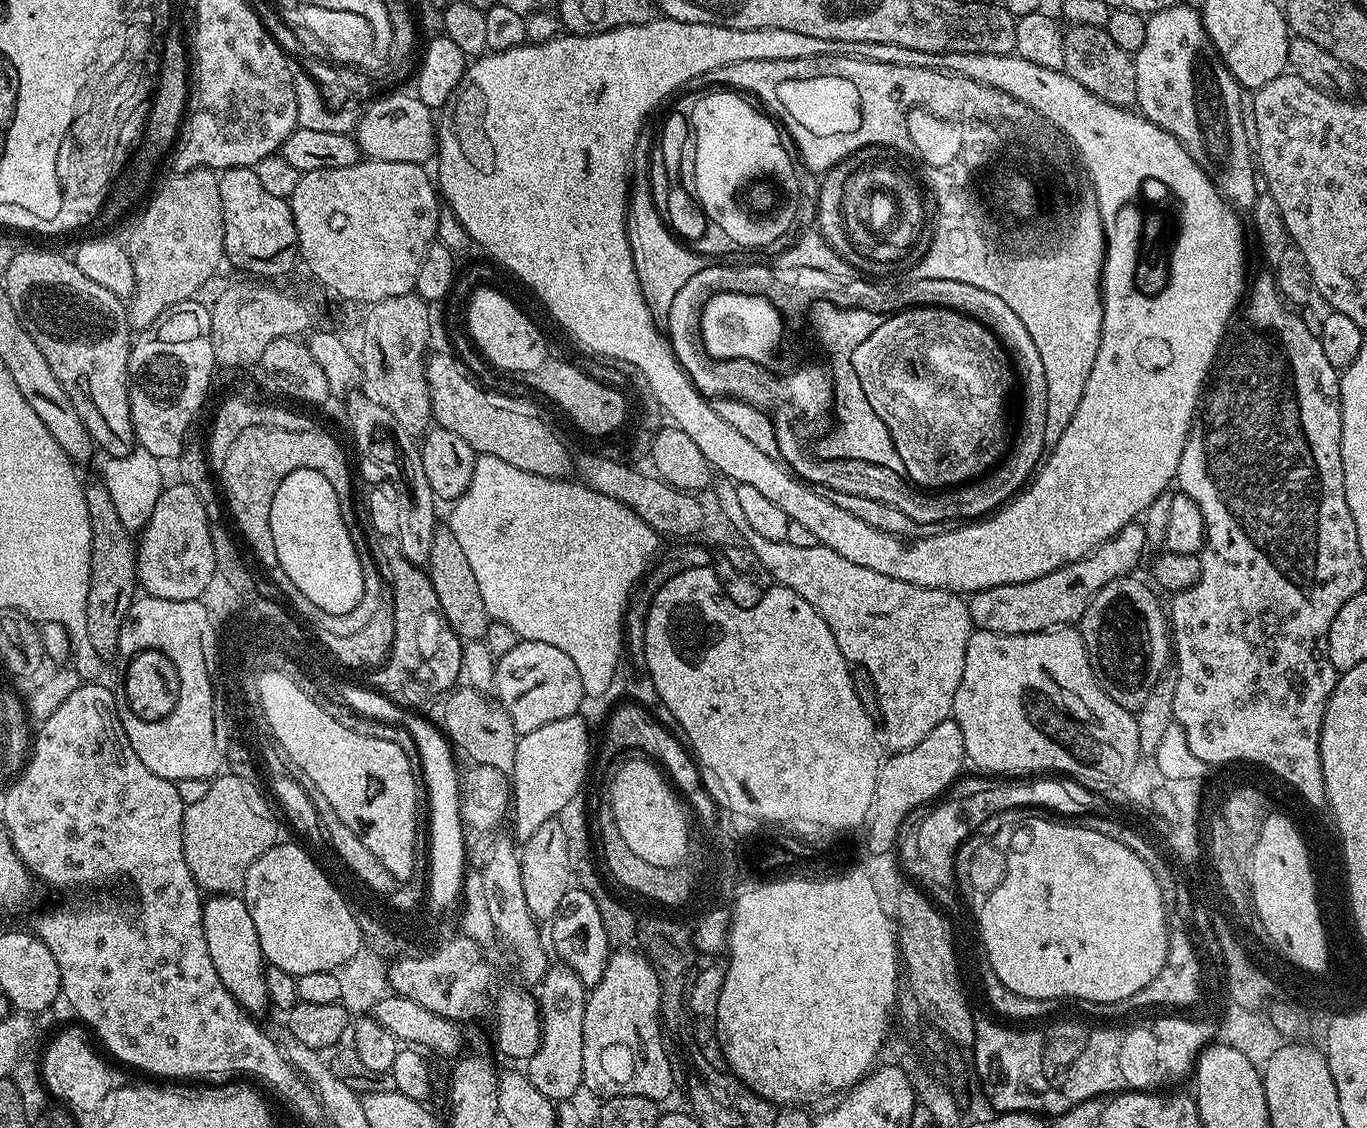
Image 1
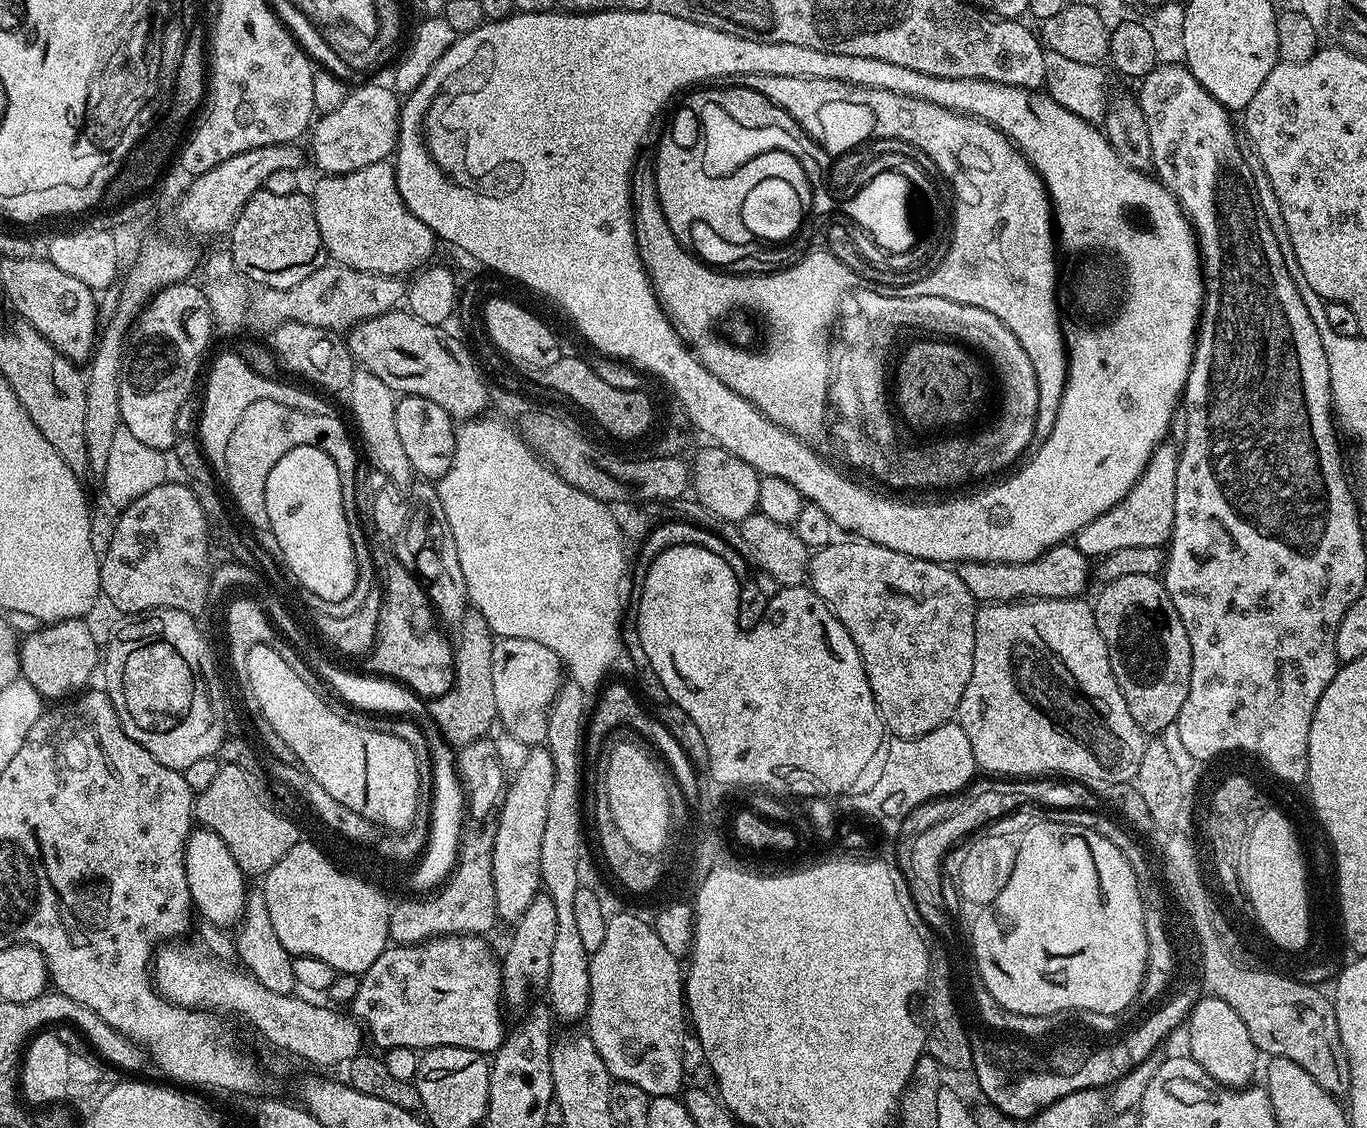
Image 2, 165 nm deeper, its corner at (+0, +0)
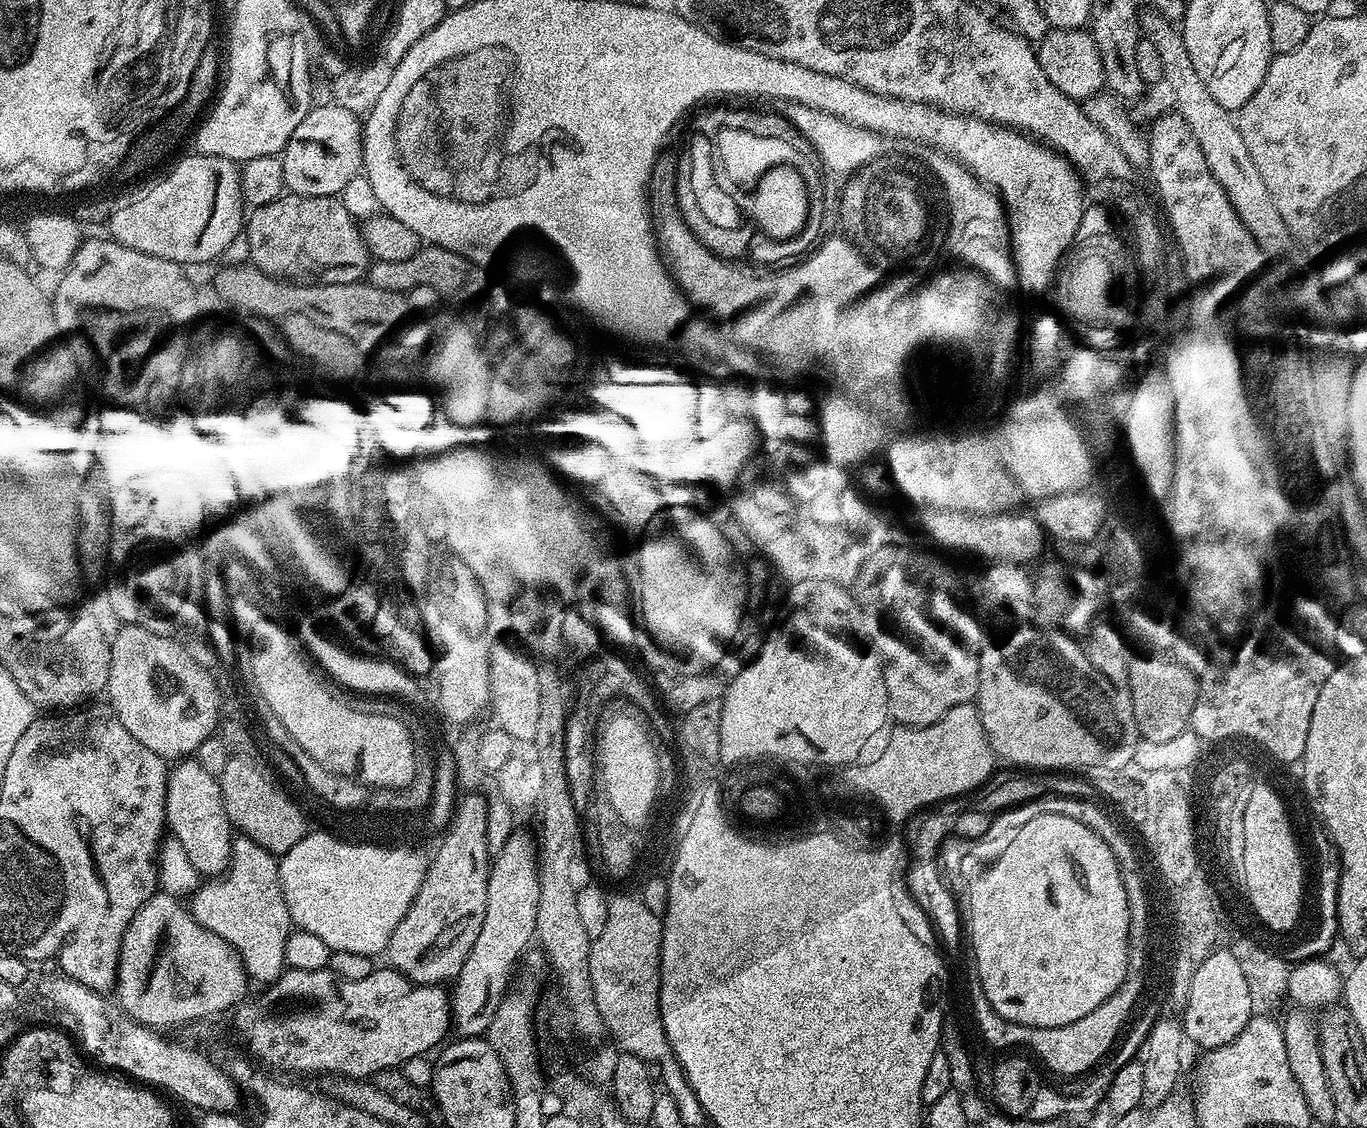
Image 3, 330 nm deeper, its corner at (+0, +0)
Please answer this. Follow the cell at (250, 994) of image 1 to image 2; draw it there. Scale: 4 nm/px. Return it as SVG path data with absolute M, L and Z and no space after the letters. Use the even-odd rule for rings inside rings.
M193 827L188 835L186 850L184 851L184 865L186 866L186 886L190 886L190 898L195 911L204 915L203 919L209 924L225 930L232 930L244 919L244 907L248 901L250 891L246 886L244 872L234 862L234 854L230 854L230 846L218 838L208 828Z

